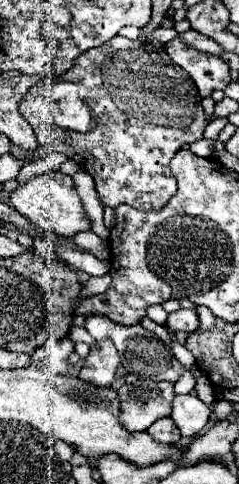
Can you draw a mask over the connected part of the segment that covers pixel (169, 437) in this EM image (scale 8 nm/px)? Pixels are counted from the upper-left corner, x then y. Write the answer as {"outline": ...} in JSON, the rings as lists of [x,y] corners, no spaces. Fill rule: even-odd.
{"outline":[[[169,417],[161,419],[161,421],[155,421],[147,433],[159,441],[159,443],[165,443],[165,445],[177,445],[179,439],[181,439],[181,433],[177,433],[177,427],[173,425],[173,421]]]}

